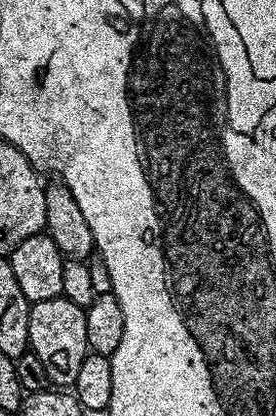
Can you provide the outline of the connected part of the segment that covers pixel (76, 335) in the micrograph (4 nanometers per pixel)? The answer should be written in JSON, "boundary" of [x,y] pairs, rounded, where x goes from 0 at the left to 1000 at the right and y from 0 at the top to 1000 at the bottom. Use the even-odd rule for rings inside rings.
{"boundary":[[[236,714],[112,728],[109,769],[101,772],[101,810],[109,841],[159,868],[181,892],[181,918],[199,933],[264,933],[275,897],[290,897],[290,877],[304,877],[319,851],[308,800],[312,750]]]}

